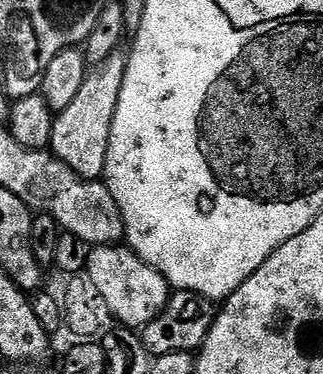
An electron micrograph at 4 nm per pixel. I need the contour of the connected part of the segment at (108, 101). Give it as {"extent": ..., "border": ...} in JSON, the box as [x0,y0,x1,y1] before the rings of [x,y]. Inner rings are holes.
{"extent":[51,53,126,181],"border":[[[114,53],[96,64],[86,74],[79,93],[67,109],[63,109],[53,121],[53,142],[51,150],[59,159],[72,166],[76,175],[82,179],[97,181],[104,176],[107,149],[111,137],[111,125],[115,117],[115,105],[119,105],[119,89],[123,89],[126,56]]]}

